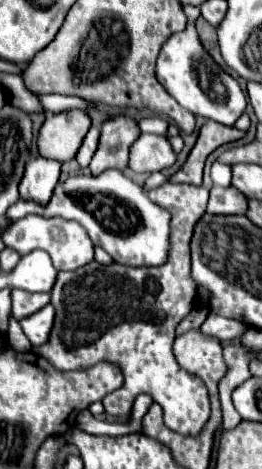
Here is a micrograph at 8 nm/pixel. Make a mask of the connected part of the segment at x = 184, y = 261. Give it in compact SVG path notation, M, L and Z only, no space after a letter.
M164 183L152 191L148 191L148 197L160 207L164 207L172 215L172 239L170 239L170 251L166 263L160 267L124 267L118 263L100 265L98 261L86 263L84 267L76 271L60 271L56 277L56 283L50 291L50 303L56 311L54 327L50 331L50 337L40 347L32 347L32 353L44 357L50 365L54 365L60 371L78 371L88 369L100 361L108 361L120 367L124 375L124 385L110 395L102 399L104 411L114 417L130 417L132 403L140 393L152 395L152 399L160 405L164 405L166 421L172 431L178 431L182 435L196 437L202 433L204 425L210 419L210 401L208 390L203 381L180 368L174 355L172 355L172 343L174 343L174 329L176 323L194 309L196 299L196 283L190 277L190 237L196 221L206 211L208 191L204 187L194 185L172 185Z

